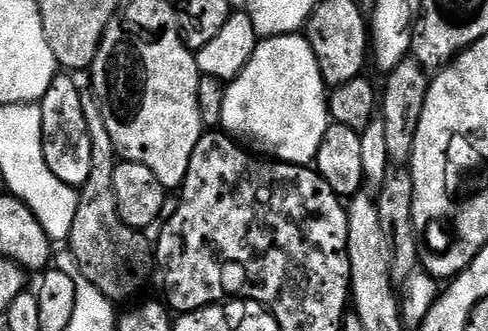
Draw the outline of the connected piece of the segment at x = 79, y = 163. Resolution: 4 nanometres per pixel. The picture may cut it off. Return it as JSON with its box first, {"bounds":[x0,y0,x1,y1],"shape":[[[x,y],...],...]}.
{"bounds":[40,75,91,187],"shape":[[[59,75],[47,87],[47,95],[40,99],[41,118],[43,119],[43,155],[47,159],[47,167],[51,167],[51,175],[63,179],[63,183],[80,187],[87,183],[87,175],[91,175],[91,135],[87,135],[87,119],[83,119],[83,92],[72,81],[72,76]]]}

